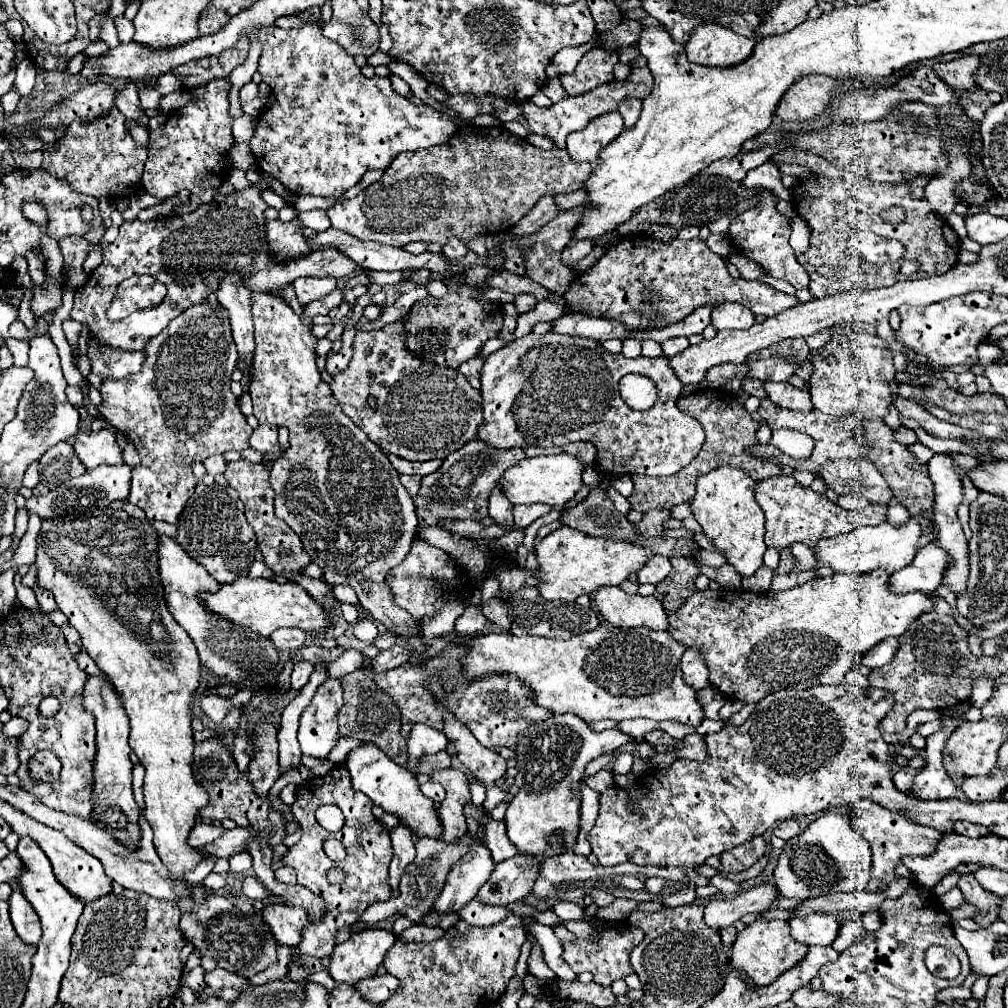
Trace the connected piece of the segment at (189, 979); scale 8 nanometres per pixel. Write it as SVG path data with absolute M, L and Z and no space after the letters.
M200 965L192 969L189 973L182 976L181 982L183 985L191 988L193 991L206 987L204 981L205 970Z

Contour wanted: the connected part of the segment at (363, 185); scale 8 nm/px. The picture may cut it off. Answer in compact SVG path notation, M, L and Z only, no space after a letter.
M367 171L367 173L363 175L363 179L361 179L353 189L349 189L345 195L349 195L349 199L357 197L357 195L359 195L363 189L367 189L371 183L379 181L379 179L381 179L381 175L383 175L383 171Z

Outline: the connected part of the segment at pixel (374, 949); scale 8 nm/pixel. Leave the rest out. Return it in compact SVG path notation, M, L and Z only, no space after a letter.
M363 929L363 931L355 931L349 941L339 943L331 955L331 965L329 965L329 973L333 977L333 981L337 985L357 985L357 981L363 981L367 977L373 977L379 969L379 965L385 959L385 953L389 951L389 947L395 943L395 935L383 929Z

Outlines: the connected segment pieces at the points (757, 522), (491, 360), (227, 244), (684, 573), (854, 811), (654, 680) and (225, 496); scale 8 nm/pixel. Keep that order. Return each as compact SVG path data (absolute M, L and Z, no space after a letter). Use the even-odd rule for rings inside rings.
M723 465L697 479L697 493L691 501L693 517L699 521L703 533L727 553L727 563L735 565L743 577L753 575L763 565L763 553L767 551L767 545L763 541L765 513L759 509L753 497L755 485L757 483L751 481L745 471Z
M529 333L521 339L507 343L503 349L491 353L485 359L481 369L481 405L485 423L477 433L477 439L499 447L563 447L571 441L591 441L597 447L597 467L603 475L631 475L643 473L653 477L673 475L685 465L689 465L695 455L701 451L701 443L705 439L703 429L697 419L689 417L675 405L675 399L681 395L683 385L677 381L673 369L669 369L669 357L661 355L655 359L639 355L637 359L627 359L621 353L613 355L601 347L601 343L569 337L557 333ZM627 373L641 373L651 377L659 387L657 403L647 411L631 409L619 395L619 379Z
M263 175L259 185L233 191L221 203L203 203L189 213L169 215L147 223L137 219L133 223L123 223L119 227L119 237L103 249L103 263L87 277L85 285L75 291L71 319L87 323L89 333L105 345L139 351L151 337L159 335L171 319L193 305L205 303L211 293L217 293L221 277L233 269L241 273L241 281L245 281L249 291L277 291L297 277L335 277L341 281L355 271L355 261L349 261L349 257L335 249L313 249L301 257L275 261L273 253L269 253L269 241L265 241L267 203L259 197L259 189L273 189L284 200L291 197L291 192L279 181ZM135 273L151 275L161 281L167 287L167 297L153 309L139 309L125 317L125 321L113 323L105 317L105 309L111 305L117 286Z
M671 557L671 573L657 585L655 597L663 603L667 613L675 613L689 595L695 593L695 579L699 563L695 557Z
M863 799L857 805L851 805L849 817L851 817L853 829L857 829L857 833L861 833L861 837L865 837L871 843L871 851L873 851L871 877L881 881L877 891L885 889L889 881L897 879L897 865L901 863L901 857L927 857L929 853L933 853L933 849L937 849L937 841L943 837L941 831L929 829L925 825L917 825L915 821L901 817L901 813L889 813L889 809L869 799Z
M603 621L597 629L569 639L485 633L467 639L467 645L471 649L461 659L467 679L477 679L485 673L515 673L535 689L537 705L553 713L573 713L587 723L643 717L699 727L705 719L697 691L685 685L679 669L685 647L669 631L625 629Z
M199 483L195 487L195 493L189 497L185 509L181 511L175 541L219 583L229 583L249 573L249 567L255 559L253 555L257 539L253 527L247 523L243 515L243 503L231 487L223 487L217 483L207 487Z

